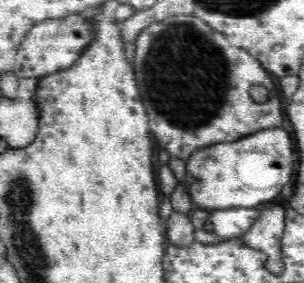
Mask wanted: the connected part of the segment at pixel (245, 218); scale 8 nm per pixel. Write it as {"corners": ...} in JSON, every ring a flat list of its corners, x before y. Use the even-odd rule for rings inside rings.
{"corners":[[261,208,215,210,211,212,209,220,214,233,222,239,241,238,257,222]]}

